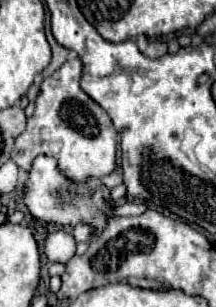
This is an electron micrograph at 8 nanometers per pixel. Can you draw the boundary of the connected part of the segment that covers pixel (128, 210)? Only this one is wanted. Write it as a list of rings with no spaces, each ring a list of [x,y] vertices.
[[[128,202],[122,205],[114,205],[112,213],[116,216],[137,216],[146,210],[147,206],[143,203]]]

